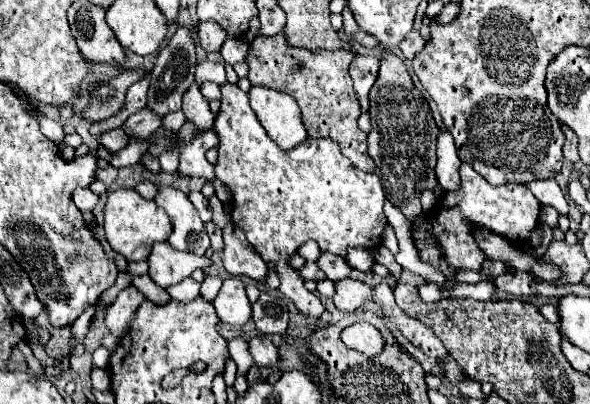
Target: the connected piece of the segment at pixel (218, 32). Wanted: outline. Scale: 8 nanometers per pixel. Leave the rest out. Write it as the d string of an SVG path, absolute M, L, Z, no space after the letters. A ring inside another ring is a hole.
M206 21L206 23L198 25L198 41L204 51L208 51L208 53L220 51L224 39L226 39L226 31L218 23Z

